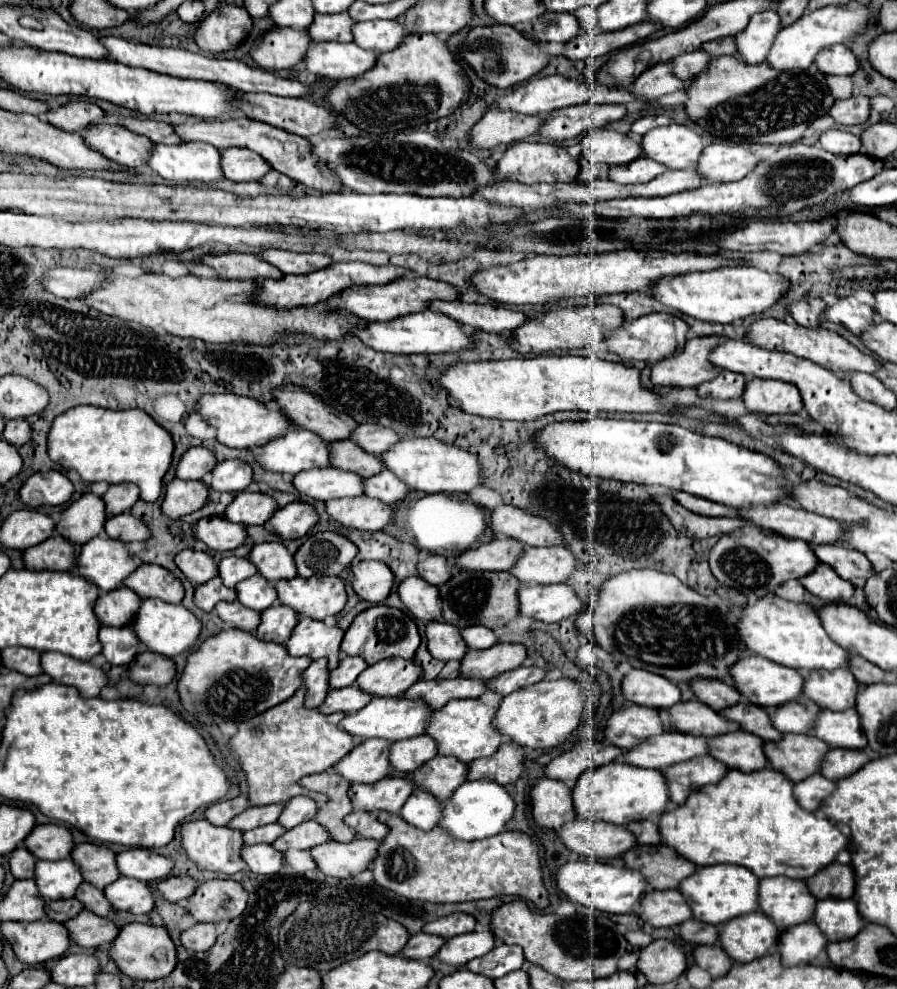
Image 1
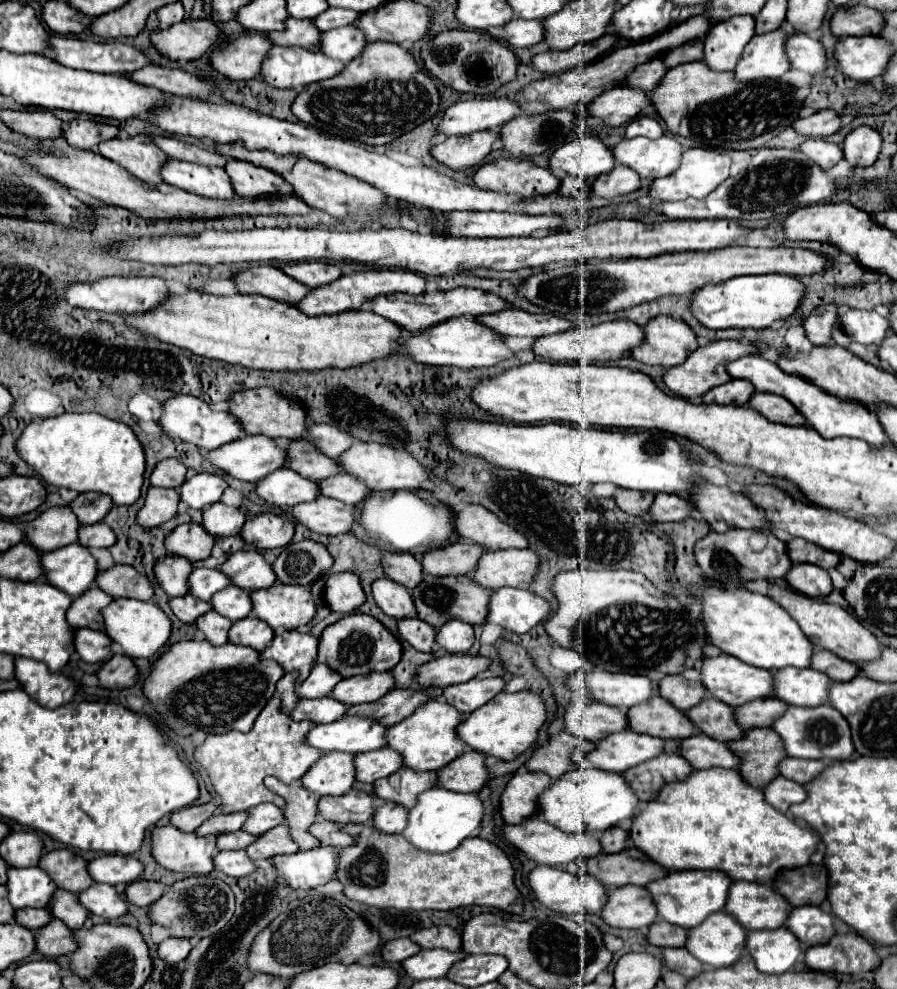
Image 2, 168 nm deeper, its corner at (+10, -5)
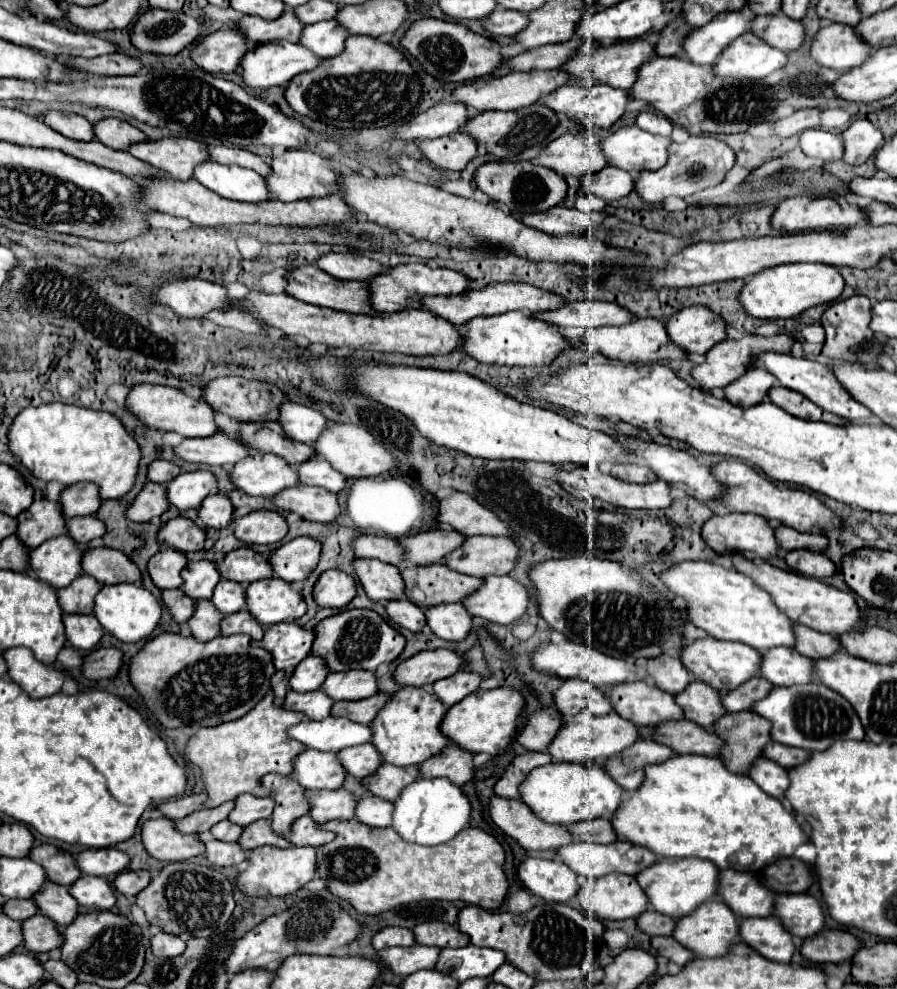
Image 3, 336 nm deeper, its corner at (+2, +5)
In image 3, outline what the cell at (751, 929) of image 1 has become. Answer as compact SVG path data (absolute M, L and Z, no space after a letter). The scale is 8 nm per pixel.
M714 898L714 900L708 900L708 902L700 904L692 914L688 914L684 918L678 918L672 936L682 946L688 946L688 950L696 958L718 958L718 956L724 956L728 952L728 946L736 940L738 920L732 914L732 910L728 910L728 906L724 902Z

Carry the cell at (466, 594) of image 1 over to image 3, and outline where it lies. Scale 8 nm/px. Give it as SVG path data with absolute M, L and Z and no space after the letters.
M444 564L430 566L410 566L402 572L404 594L410 602L420 606L436 606L446 602L462 602L474 588L482 584L476 576L466 576L456 570L450 570Z

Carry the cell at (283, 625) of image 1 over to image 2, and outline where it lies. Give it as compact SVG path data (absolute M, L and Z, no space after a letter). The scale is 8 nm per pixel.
M248 616L234 622L228 634L228 640L232 644L250 646L258 652L262 652L272 642L272 638L274 638L274 630L268 628L268 624L264 624L264 620L256 616Z

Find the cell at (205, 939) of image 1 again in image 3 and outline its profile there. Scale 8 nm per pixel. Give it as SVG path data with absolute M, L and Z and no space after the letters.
M158 932L156 936L152 936L150 946L152 946L152 954L154 954L154 956L174 958L174 956L180 956L180 954L184 952L186 942L184 942L180 936L166 934L166 932Z

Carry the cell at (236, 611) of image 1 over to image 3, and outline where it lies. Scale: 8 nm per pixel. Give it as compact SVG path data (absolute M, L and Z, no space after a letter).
M200 600L194 606L194 614L188 620L192 636L198 642L208 642L220 634L220 618L222 614L212 606L210 600Z

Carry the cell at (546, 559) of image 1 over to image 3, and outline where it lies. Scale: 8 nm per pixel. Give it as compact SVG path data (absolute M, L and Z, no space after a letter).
M472 536L466 538L462 546L446 554L442 564L468 576L486 578L490 574L508 574L516 556L518 546L506 536Z

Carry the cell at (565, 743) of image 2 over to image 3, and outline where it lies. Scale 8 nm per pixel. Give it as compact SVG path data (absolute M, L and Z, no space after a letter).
M544 706L538 708L528 716L524 722L524 728L518 732L518 742L532 752L544 752L552 738L556 738L556 732L562 726L562 716L556 708Z

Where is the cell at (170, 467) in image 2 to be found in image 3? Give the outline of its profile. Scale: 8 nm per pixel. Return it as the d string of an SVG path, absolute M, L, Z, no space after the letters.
M154 460L148 466L148 480L156 482L156 484L168 484L178 474L180 474L180 468L172 462L166 462L166 460Z

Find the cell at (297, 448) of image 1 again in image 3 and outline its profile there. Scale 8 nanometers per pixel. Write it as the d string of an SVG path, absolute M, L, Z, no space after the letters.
M214 434L206 438L184 438L178 446L174 446L176 456L184 462L192 464L210 464L210 466L234 466L240 458L246 458L252 450L248 450L238 440Z

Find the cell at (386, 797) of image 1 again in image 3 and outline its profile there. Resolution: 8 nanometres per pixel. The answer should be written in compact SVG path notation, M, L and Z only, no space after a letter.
M340 788L340 790L306 790L304 792L310 804L310 816L314 822L324 824L328 820L350 820L352 806L356 806L356 798Z

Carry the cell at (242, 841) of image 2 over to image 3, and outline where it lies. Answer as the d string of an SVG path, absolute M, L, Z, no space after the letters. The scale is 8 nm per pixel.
M222 820L222 822L218 822L218 824L214 824L210 828L212 836L216 840L222 840L222 842L236 842L238 836L240 836L240 830L242 830L242 826L236 826L236 824L228 822L228 820Z

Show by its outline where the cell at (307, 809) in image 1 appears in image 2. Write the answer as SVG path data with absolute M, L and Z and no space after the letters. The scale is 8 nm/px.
M260 804L256 808L250 808L248 810L250 818L248 818L248 824L244 824L242 830L246 832L252 832L252 834L262 834L262 832L268 832L280 824L284 824L284 810L274 806L274 804Z

